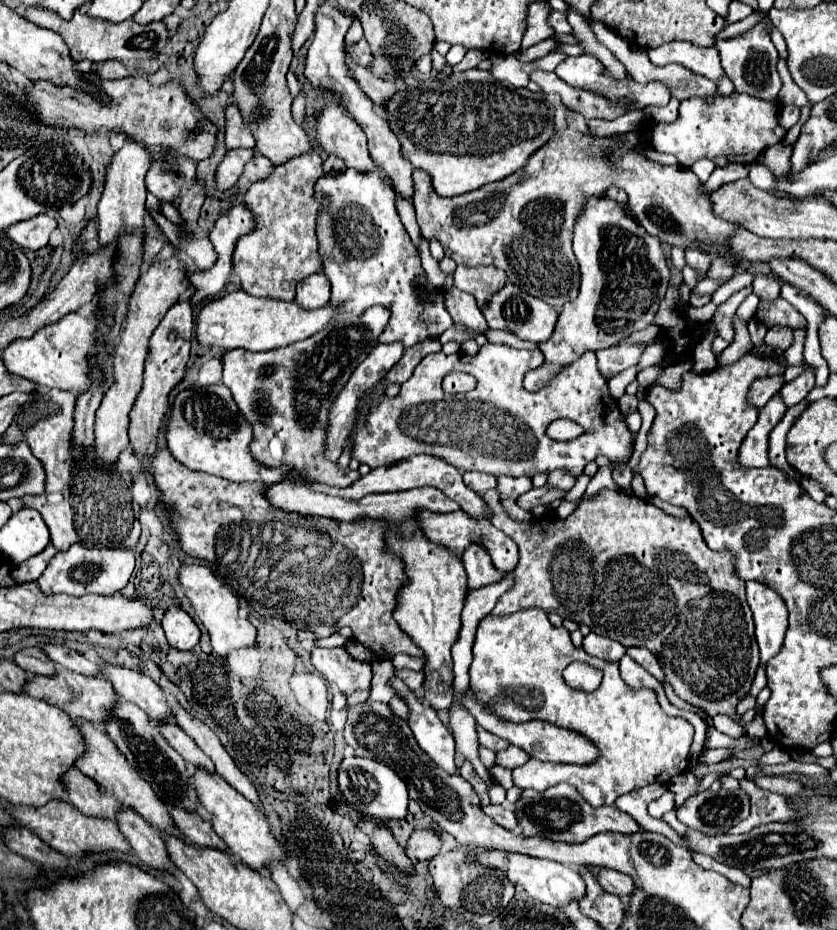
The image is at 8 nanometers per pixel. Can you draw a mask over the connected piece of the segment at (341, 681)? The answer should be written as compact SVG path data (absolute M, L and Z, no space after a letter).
M312 649L312 665L324 675L324 679L336 685L344 695L356 689L371 688L370 663L354 661L344 649Z

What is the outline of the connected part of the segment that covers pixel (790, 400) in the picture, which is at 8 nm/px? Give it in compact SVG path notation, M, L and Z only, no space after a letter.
M810 369L810 373L806 371L806 373L802 373L800 377L796 377L794 381L790 381L790 383L786 383L782 389L780 389L780 399L784 401L784 405L786 407L792 407L792 405L796 405L796 403L800 403L806 395L808 395L808 391L814 387L814 369Z

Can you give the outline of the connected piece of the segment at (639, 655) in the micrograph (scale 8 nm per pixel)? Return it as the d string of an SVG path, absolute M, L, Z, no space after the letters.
M630 647L628 649L628 655L638 663L638 665L642 665L650 675L654 675L658 681L666 681L666 677L664 677L664 671L662 671L662 667L660 667L660 663L658 663L658 659L648 651L648 649L640 649L640 647Z

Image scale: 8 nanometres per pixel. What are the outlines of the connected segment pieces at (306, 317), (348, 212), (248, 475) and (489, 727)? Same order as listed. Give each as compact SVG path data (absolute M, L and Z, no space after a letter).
M234 291L220 299L206 303L198 315L198 341L208 347L236 349L244 347L248 351L270 351L276 347L290 345L294 341L306 339L322 329L338 315L336 305L330 303L320 309L302 309L294 301L270 299L270 297L252 297L246 291Z
M346 169L344 173L324 175L316 183L316 199L320 201L326 197L328 197L328 205L324 203L316 217L316 237L320 243L324 273L328 275L332 283L330 303L344 303L342 313L352 313L352 315L360 315L362 309L368 309L370 305L388 307L392 315L390 315L388 327L378 339L380 343L402 341L404 347L412 347L416 341L422 341L424 337L436 337L448 327L452 327L454 321L444 309L444 291L434 289L426 281L426 273L422 271L422 265L420 265L420 255L410 241L396 211L396 193L390 187L390 183L384 181L382 173L378 169L368 173Z
M222 383L208 387L190 387L174 397L170 417L166 423L166 441L172 457L192 471L212 473L228 481L262 481L276 483L284 477L288 467L268 469L252 459L248 445L252 439L252 427L240 417L238 407L230 395L230 389Z
M468 693L468 697L464 699L464 705L468 705L470 713L474 715L476 723L482 725L486 731L506 739L508 743L524 749L530 757L540 759L540 761L550 761L550 763L574 763L574 765L590 765L598 759L598 747L584 735L568 731L564 727L558 725L550 725L546 721L530 721L530 723L508 723L498 719L496 715L492 715L488 709L484 709L482 705L478 705L472 697L472 693Z

